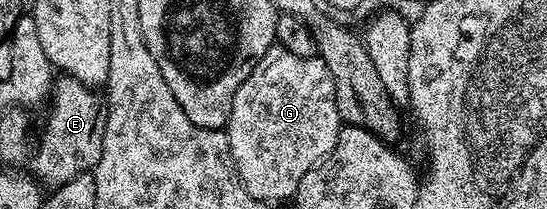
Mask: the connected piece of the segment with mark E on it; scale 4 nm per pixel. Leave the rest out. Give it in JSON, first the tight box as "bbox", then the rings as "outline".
{"bbox":[28,75,109,190],"outline":[[[61,75],[54,80],[48,102],[49,118],[37,145],[37,154],[30,159],[28,169],[42,186],[54,190],[63,183],[71,183],[71,179],[80,173],[97,168],[103,155],[103,131],[107,127],[109,110],[106,98],[97,93],[100,92],[94,86],[79,83],[79,79],[74,77]]]}

